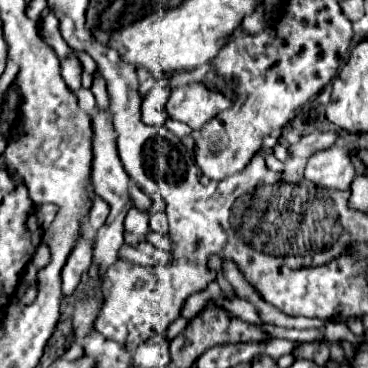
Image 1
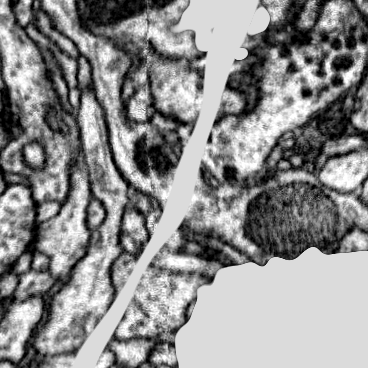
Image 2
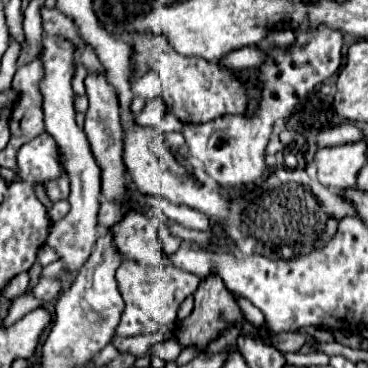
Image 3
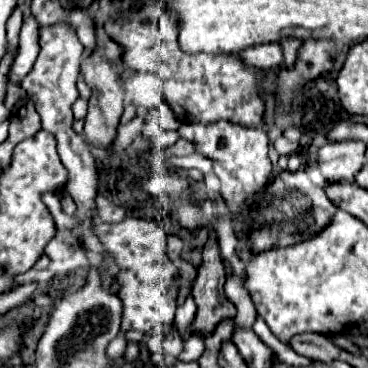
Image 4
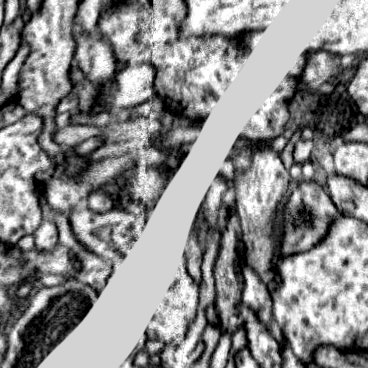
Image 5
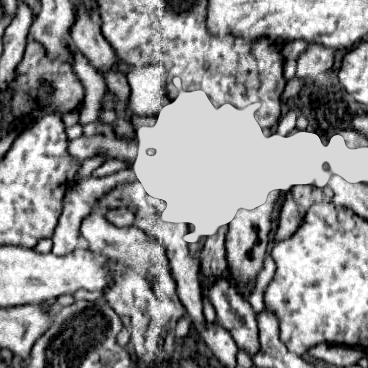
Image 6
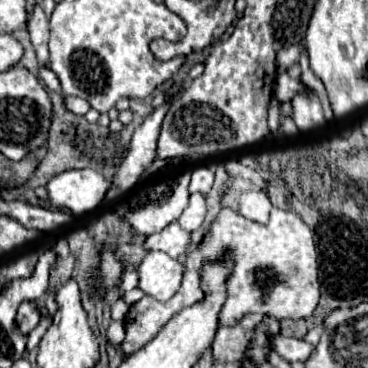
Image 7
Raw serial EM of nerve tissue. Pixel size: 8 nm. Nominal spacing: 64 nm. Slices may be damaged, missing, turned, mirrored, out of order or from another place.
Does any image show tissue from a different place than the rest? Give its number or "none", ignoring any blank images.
7

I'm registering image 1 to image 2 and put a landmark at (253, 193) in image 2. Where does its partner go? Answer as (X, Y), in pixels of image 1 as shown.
(243, 190)

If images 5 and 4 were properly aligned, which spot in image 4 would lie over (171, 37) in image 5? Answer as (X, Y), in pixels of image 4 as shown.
(181, 43)

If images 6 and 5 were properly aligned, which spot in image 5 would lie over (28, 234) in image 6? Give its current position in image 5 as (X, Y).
(12, 223)

